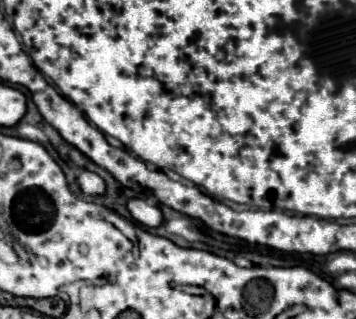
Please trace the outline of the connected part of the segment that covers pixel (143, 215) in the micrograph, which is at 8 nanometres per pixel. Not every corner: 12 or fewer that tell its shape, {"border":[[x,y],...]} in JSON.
{"border":[[140,198],[128,200],[132,218],[148,228],[158,228],[164,216],[158,206]]}

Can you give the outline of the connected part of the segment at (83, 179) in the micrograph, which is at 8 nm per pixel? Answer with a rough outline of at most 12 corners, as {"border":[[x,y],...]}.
{"border":[[84,170],[78,176],[84,194],[104,196],[106,182],[94,172]]}

